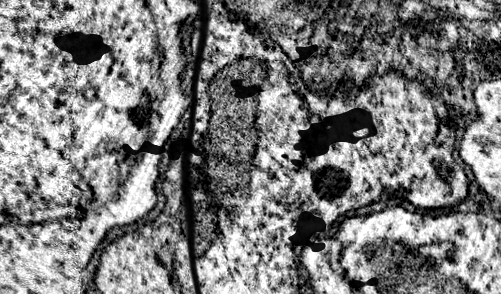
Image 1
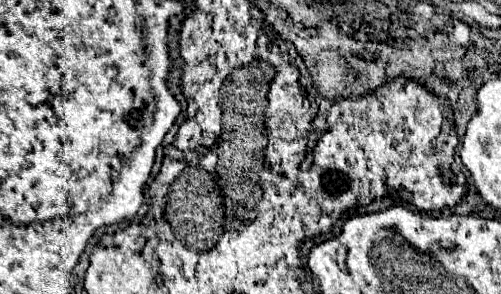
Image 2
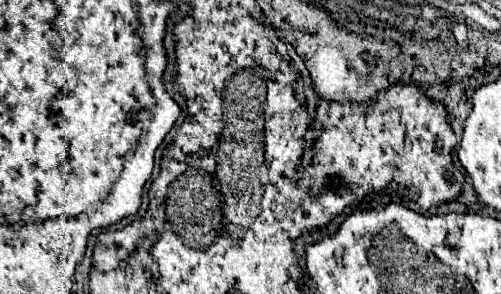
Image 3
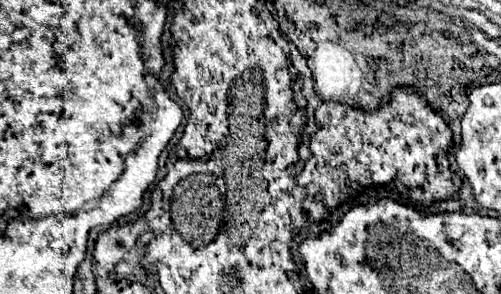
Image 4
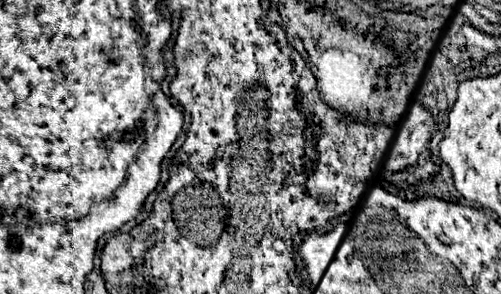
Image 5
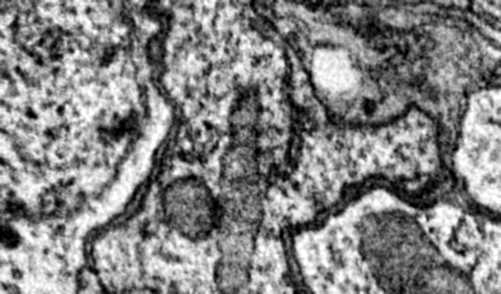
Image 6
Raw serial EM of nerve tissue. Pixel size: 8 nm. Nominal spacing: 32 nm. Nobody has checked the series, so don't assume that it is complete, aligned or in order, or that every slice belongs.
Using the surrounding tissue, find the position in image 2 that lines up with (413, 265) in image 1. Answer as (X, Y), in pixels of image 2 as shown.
(417, 265)

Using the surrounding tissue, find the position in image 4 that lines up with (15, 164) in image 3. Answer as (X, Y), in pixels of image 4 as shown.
(12, 160)

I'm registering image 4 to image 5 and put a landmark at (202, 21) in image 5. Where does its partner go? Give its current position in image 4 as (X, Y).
(195, 11)

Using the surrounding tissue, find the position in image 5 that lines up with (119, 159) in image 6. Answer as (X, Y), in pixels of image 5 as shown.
(126, 165)

